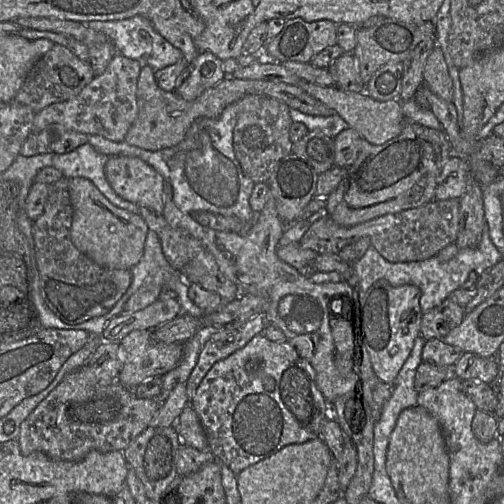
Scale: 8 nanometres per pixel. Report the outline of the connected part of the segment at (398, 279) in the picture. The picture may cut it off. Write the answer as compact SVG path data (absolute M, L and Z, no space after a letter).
M484 219L484 228L480 243L473 248L459 249L457 255L448 261L441 261L437 255L421 261L390 262L374 246L370 245L362 258L351 264L358 279L357 292L366 292L376 281L387 280L395 286L411 284L421 291L420 307L422 314L438 306L451 293L467 282L470 272L482 275L503 258L489 236L489 229Z

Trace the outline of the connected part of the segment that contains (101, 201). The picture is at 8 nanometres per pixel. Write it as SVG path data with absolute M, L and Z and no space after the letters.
M68 179L73 207L71 240L75 247L97 264L112 269L131 269L142 258L148 226L139 213L113 205L88 179Z

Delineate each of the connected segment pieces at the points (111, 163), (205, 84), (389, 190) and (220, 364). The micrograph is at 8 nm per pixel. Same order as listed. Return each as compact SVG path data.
M113 155L105 165L105 176L117 195L138 207L162 214L165 180L138 157Z
M200 51L178 77L174 92L186 101L196 99L226 77L222 63L211 52Z
M407 119L402 132L382 145L371 144L362 137L358 157L347 168L347 177L343 180L346 180L344 198L330 218L348 227L433 201L442 168L452 155L452 146L443 130Z
M262 334L243 348L216 362L199 384L191 405L205 430L208 449L234 474L267 458L284 446L318 438L322 420L329 418L329 402L315 383L315 372L288 341L273 342Z

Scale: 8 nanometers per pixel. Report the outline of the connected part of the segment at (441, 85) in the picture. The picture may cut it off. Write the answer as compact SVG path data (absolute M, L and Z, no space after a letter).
M437 44L426 60L423 73L424 84L438 97L452 102L453 81L449 75L443 52Z

